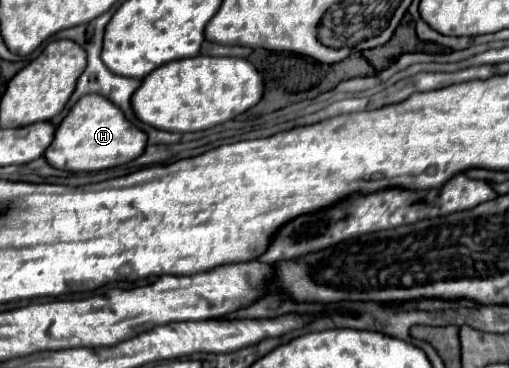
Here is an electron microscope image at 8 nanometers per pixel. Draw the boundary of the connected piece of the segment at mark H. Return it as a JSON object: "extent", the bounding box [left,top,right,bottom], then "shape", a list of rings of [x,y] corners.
{"extent":[45,94,147,172],"shape":[[[89,94],[83,96],[57,126],[57,134],[53,144],[47,148],[45,158],[51,166],[71,172],[95,172],[113,166],[127,164],[141,156],[147,146],[147,134],[125,120],[125,114],[109,104],[103,96]]]}

